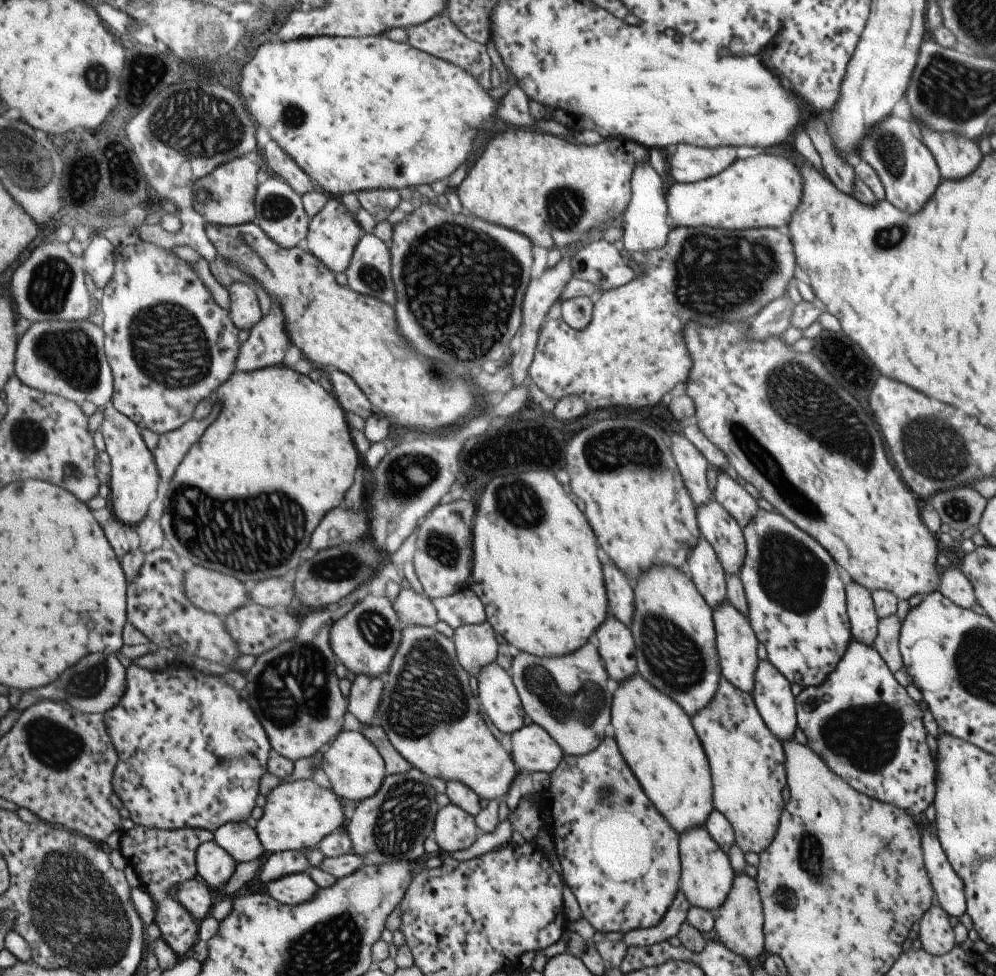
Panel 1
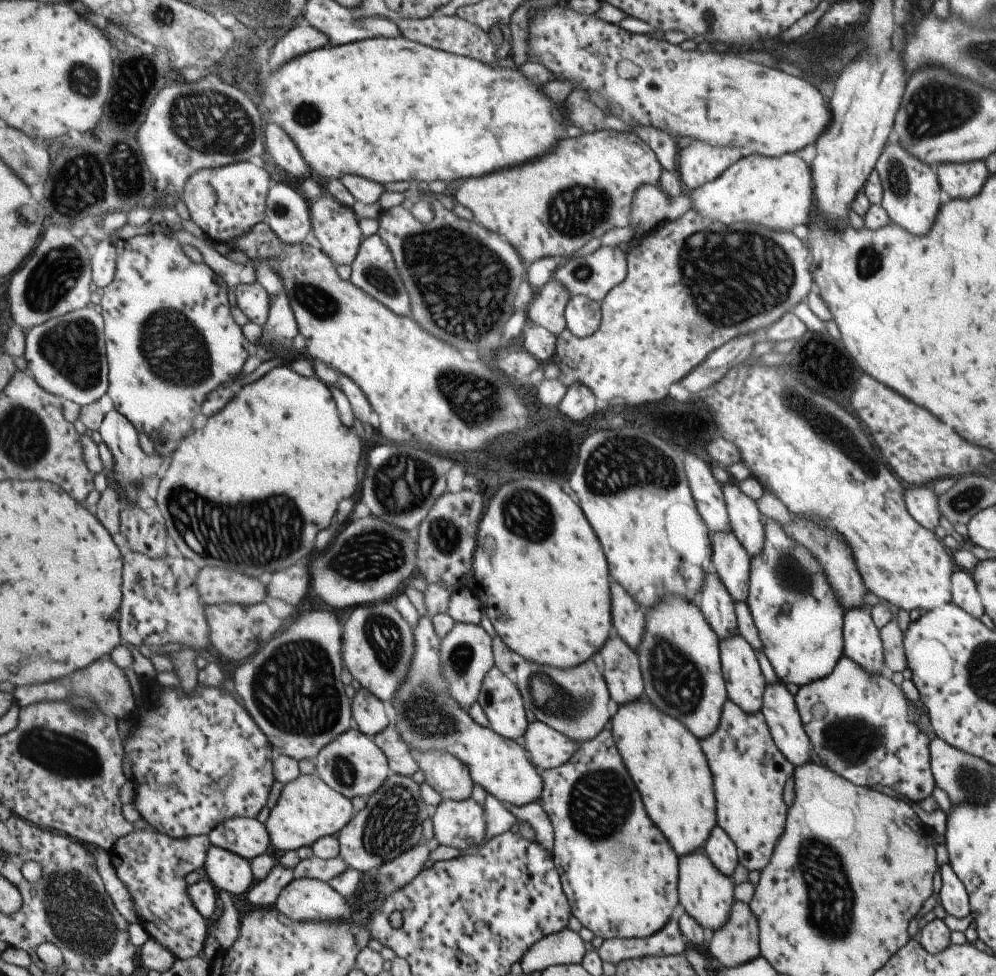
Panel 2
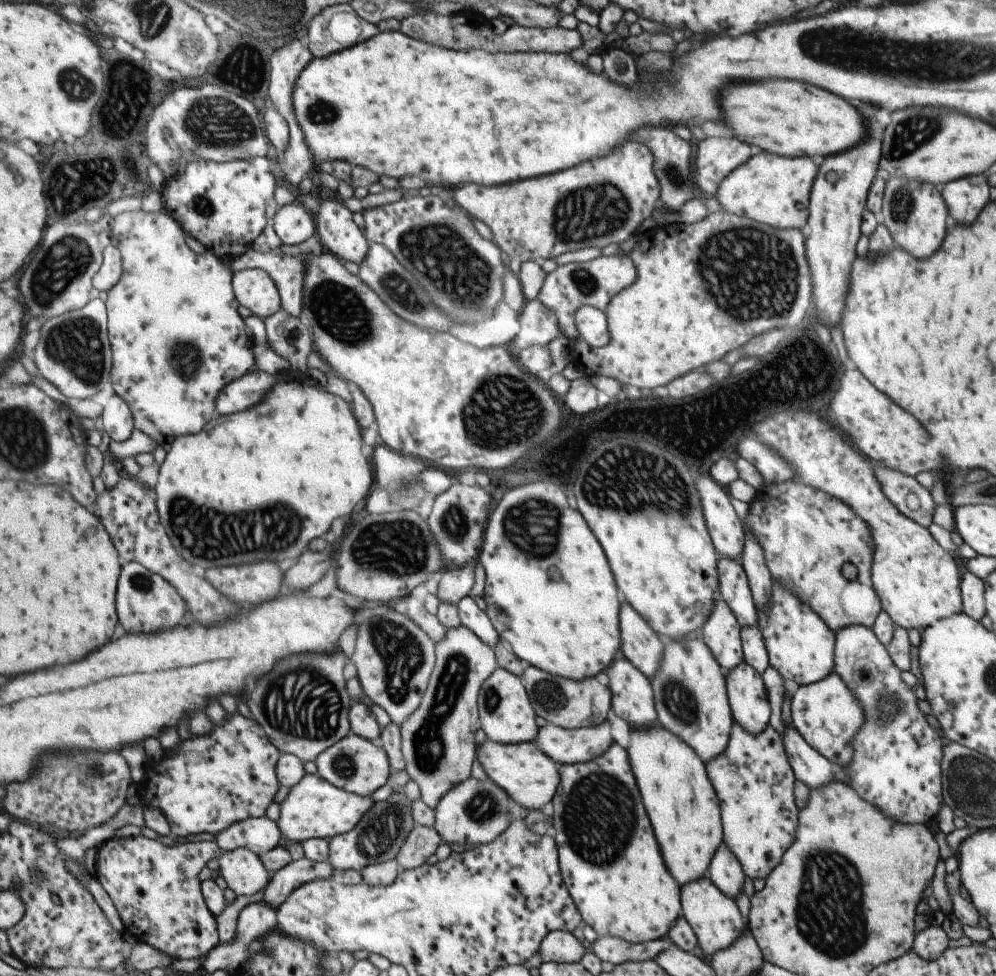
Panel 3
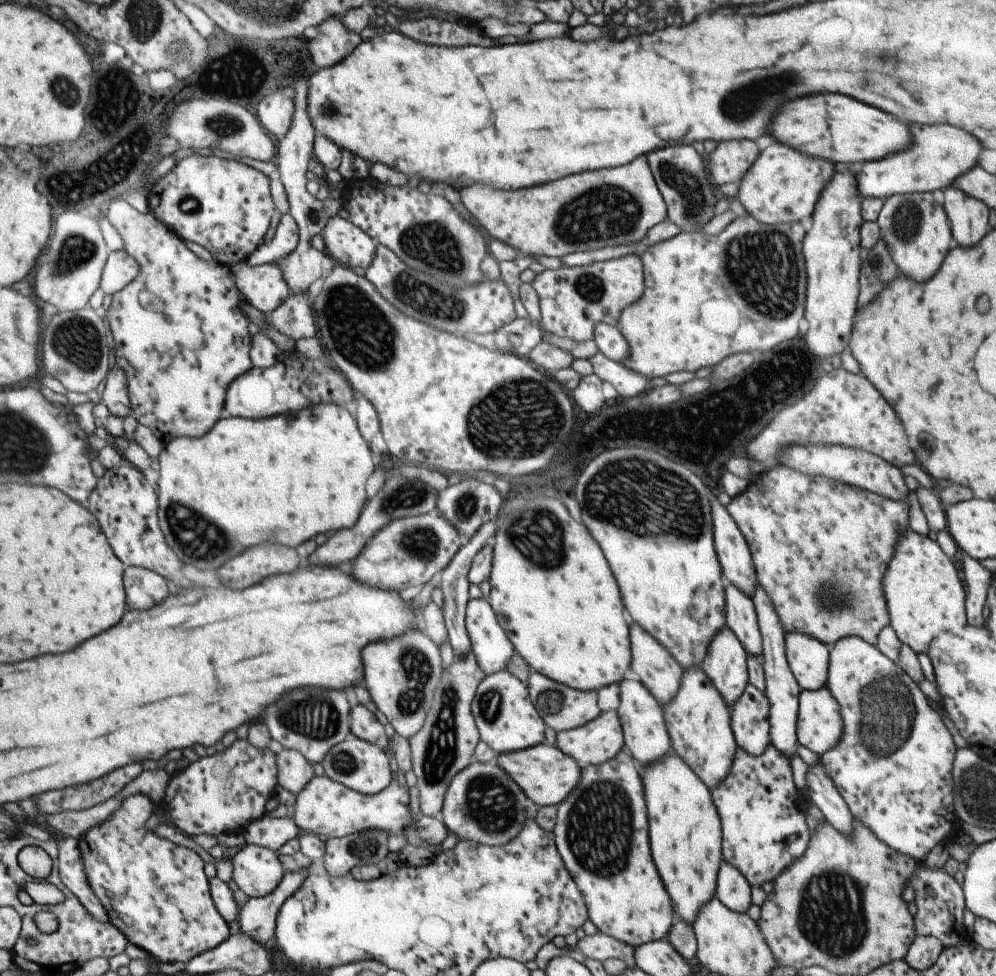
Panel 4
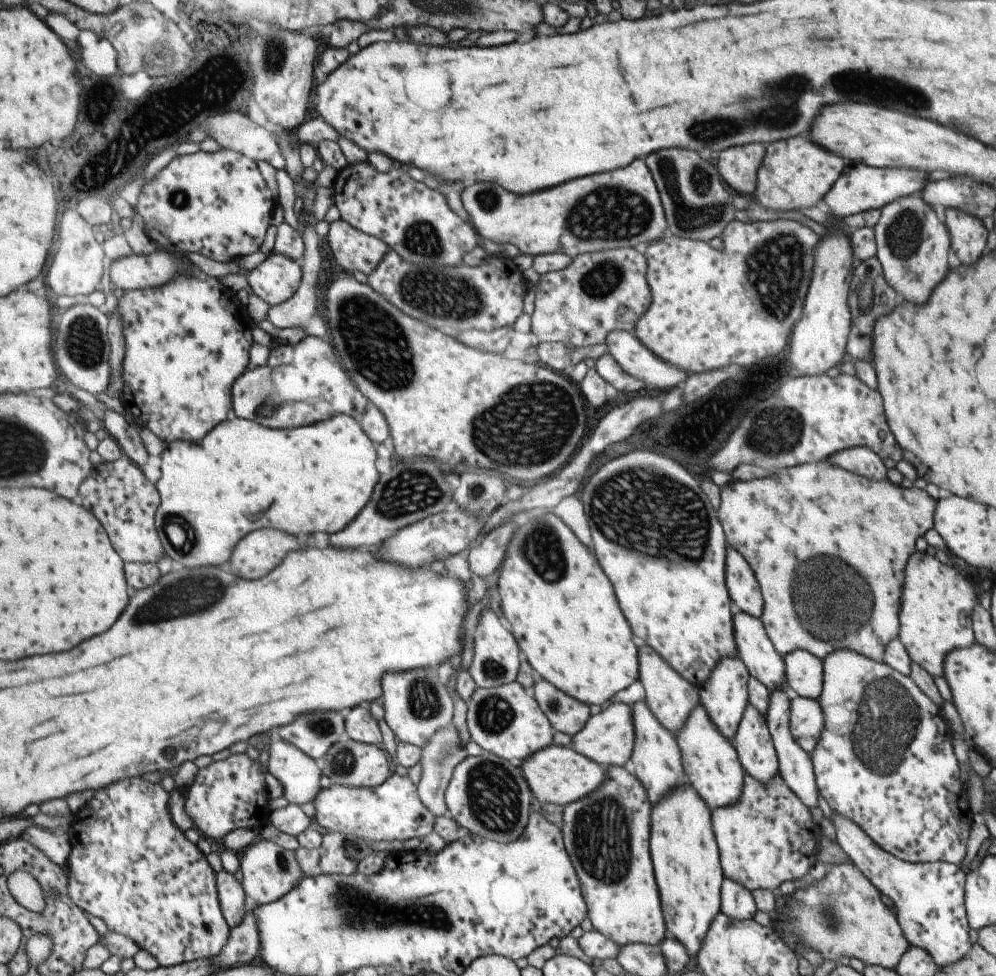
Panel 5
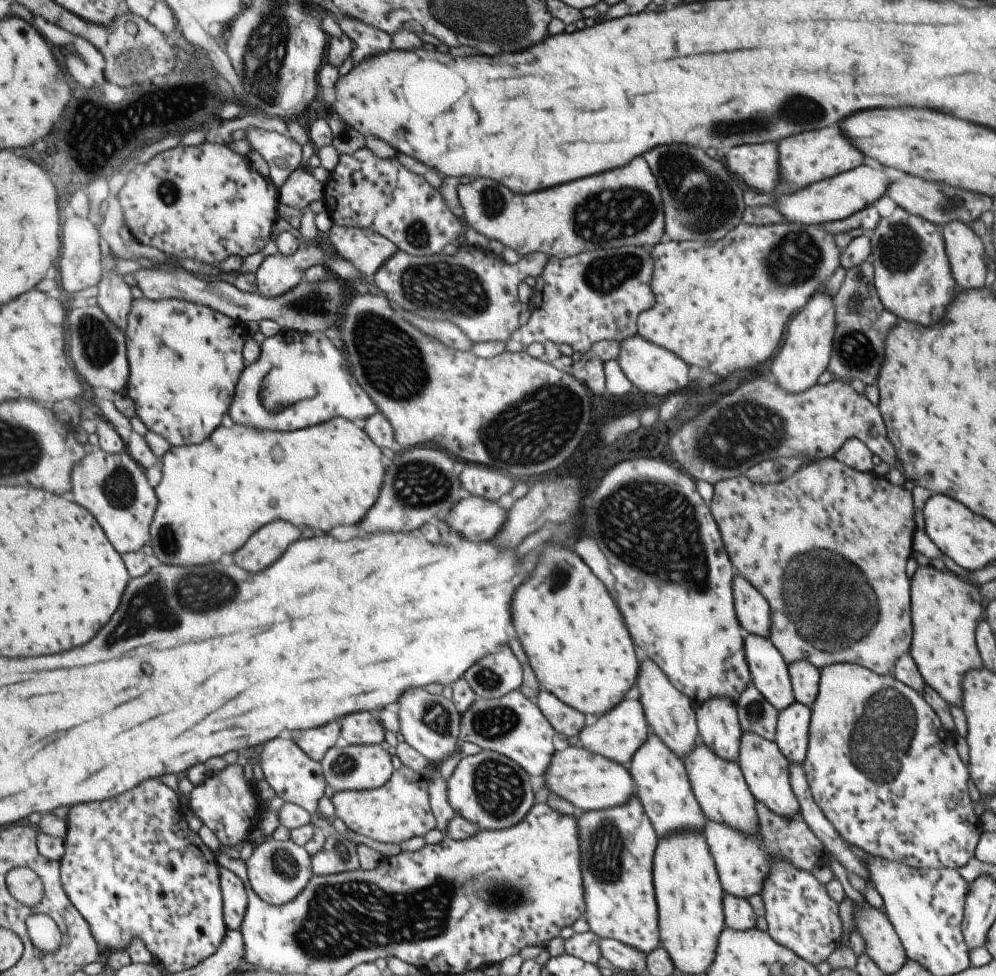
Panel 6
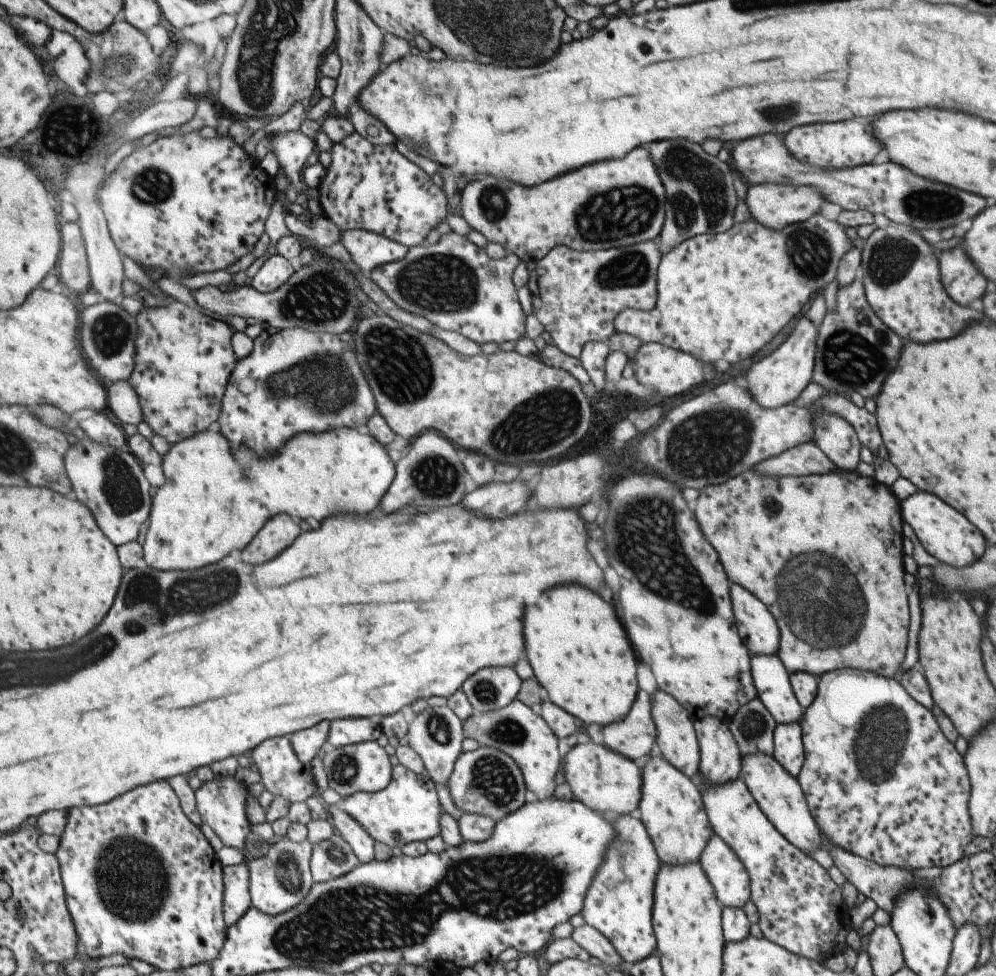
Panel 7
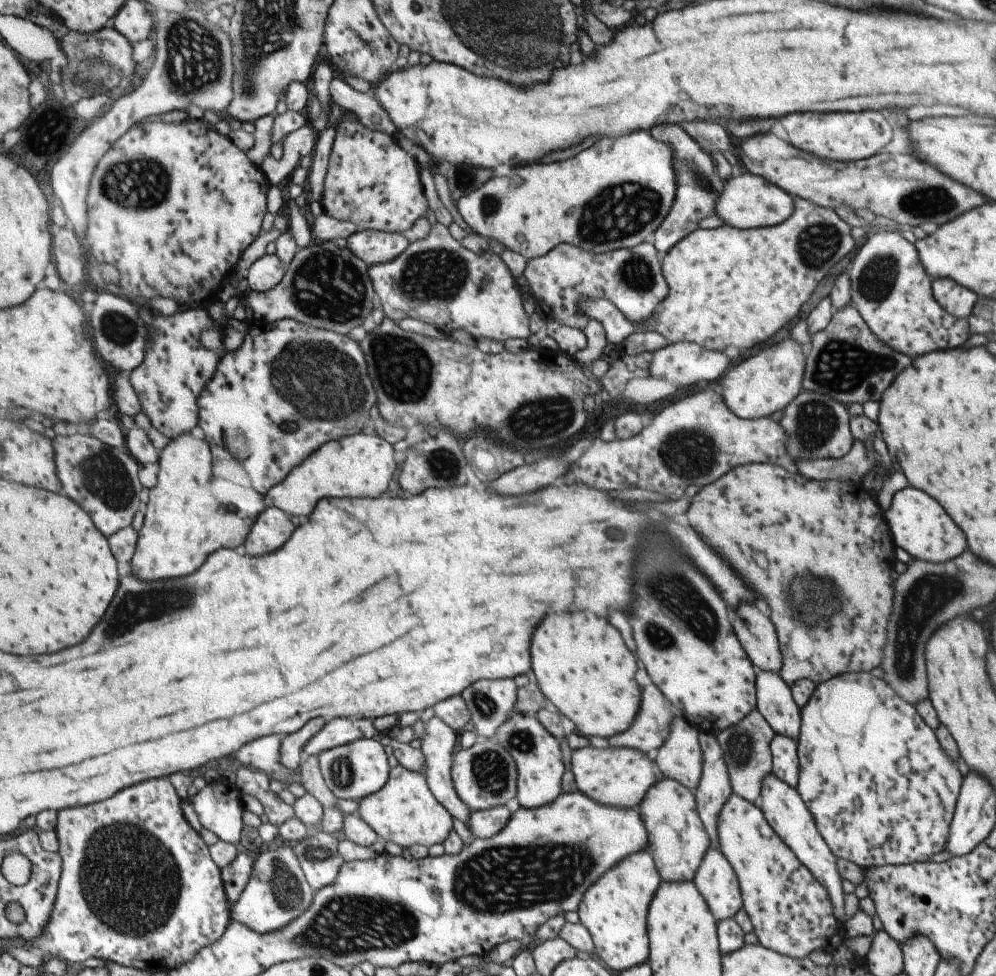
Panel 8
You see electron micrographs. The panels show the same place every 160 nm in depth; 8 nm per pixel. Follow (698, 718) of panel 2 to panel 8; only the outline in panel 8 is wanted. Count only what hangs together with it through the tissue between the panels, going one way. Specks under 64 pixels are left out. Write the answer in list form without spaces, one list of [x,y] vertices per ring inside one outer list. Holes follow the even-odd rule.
[[[731,793],[719,809],[715,832],[718,849],[737,877],[742,909],[747,913],[752,924],[752,932],[761,946],[800,959],[825,946],[829,952],[842,944],[845,935],[841,924],[833,916],[827,889],[812,877],[811,871],[797,860],[791,849],[773,832],[757,804]]]

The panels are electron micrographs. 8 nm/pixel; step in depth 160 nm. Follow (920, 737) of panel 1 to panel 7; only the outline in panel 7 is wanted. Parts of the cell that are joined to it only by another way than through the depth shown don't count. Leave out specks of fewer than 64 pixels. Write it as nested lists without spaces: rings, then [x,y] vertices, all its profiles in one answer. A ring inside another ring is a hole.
[[[798,722],[777,724],[772,734],[772,757],[791,775],[799,774],[804,756]]]

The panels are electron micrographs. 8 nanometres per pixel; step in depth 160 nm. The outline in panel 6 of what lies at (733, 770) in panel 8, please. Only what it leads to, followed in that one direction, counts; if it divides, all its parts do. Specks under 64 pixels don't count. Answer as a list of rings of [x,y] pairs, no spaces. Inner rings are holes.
[[[750,682],[739,693],[736,711],[741,732],[752,730],[760,737],[774,740],[778,710],[773,708]]]

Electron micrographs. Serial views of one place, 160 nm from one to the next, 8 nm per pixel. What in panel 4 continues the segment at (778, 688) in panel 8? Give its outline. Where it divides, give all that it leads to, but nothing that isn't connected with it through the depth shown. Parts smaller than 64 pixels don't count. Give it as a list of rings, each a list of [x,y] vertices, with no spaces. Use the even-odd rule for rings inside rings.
[[[729,582],[724,585],[723,615],[724,624],[732,630],[746,654],[759,657],[762,642],[752,600]]]

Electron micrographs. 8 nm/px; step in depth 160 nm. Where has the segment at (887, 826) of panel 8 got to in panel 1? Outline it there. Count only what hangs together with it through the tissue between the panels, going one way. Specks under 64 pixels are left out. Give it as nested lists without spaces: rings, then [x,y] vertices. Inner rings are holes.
[[[853,580],[845,584],[844,591],[851,639],[858,640],[862,645],[872,646],[876,635],[878,616],[872,603],[870,591]]]

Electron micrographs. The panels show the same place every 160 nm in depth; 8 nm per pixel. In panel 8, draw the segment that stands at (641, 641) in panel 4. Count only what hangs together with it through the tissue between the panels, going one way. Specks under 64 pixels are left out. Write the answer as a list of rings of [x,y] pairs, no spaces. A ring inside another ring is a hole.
[[[682,717],[673,718],[669,736],[657,750],[655,762],[664,777],[675,779],[693,792],[702,763],[697,730]]]

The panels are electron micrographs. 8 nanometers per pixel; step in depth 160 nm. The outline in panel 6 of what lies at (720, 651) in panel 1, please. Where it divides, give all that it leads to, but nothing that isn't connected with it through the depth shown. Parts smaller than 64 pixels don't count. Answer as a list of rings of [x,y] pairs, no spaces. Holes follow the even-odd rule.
[[[744,730],[740,733],[740,743],[736,763],[741,769],[747,788],[755,800],[762,802],[775,814],[790,817],[798,812],[798,802],[793,794],[788,779],[788,760],[779,752],[777,745],[755,731]]]

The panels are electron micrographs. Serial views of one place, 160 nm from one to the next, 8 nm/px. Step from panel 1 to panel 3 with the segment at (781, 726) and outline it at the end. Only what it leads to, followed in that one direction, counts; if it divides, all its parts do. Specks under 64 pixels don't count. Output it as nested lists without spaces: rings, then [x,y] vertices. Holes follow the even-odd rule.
[[[782,723],[782,745],[794,778],[811,789],[835,781],[831,775],[831,763],[803,740],[792,723]]]

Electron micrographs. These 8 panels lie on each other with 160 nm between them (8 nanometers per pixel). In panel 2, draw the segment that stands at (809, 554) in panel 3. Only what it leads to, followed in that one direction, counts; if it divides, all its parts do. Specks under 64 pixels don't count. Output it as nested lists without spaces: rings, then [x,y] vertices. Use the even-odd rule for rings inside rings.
[[[793,517],[794,522],[787,525],[781,525],[785,534],[795,542],[798,542],[801,546],[804,546],[820,564],[820,567],[824,570],[827,582],[830,584],[831,590],[834,590],[835,596],[838,598],[839,604],[842,606],[844,612],[851,607],[863,607],[863,593],[866,588],[863,586],[859,573],[855,568],[852,556],[847,546],[843,546],[843,542],[839,542],[837,536],[833,536],[831,532],[823,534],[823,530],[817,530],[812,522]]]

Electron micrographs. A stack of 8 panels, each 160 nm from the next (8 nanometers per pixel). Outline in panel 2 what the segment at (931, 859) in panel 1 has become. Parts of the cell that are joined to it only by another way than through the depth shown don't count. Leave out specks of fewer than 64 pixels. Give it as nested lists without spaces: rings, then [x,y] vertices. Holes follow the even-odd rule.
[[[947,863],[938,866],[936,888],[936,895],[941,900],[939,903],[946,914],[951,914],[955,918],[963,918],[970,913],[966,890]]]

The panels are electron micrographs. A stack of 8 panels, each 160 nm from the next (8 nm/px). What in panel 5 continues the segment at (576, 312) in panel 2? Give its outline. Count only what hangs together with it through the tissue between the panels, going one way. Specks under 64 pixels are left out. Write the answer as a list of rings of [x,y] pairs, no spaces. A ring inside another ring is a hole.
[[[612,330],[605,344],[619,364],[631,375],[645,383],[646,392],[666,391],[685,382],[686,371],[676,369],[657,358],[631,332]]]

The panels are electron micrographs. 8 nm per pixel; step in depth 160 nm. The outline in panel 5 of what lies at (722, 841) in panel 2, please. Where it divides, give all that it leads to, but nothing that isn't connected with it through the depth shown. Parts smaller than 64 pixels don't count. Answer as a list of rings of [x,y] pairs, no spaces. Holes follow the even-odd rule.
[[[724,878],[720,886],[720,911],[735,920],[751,920],[756,906],[744,886]]]

